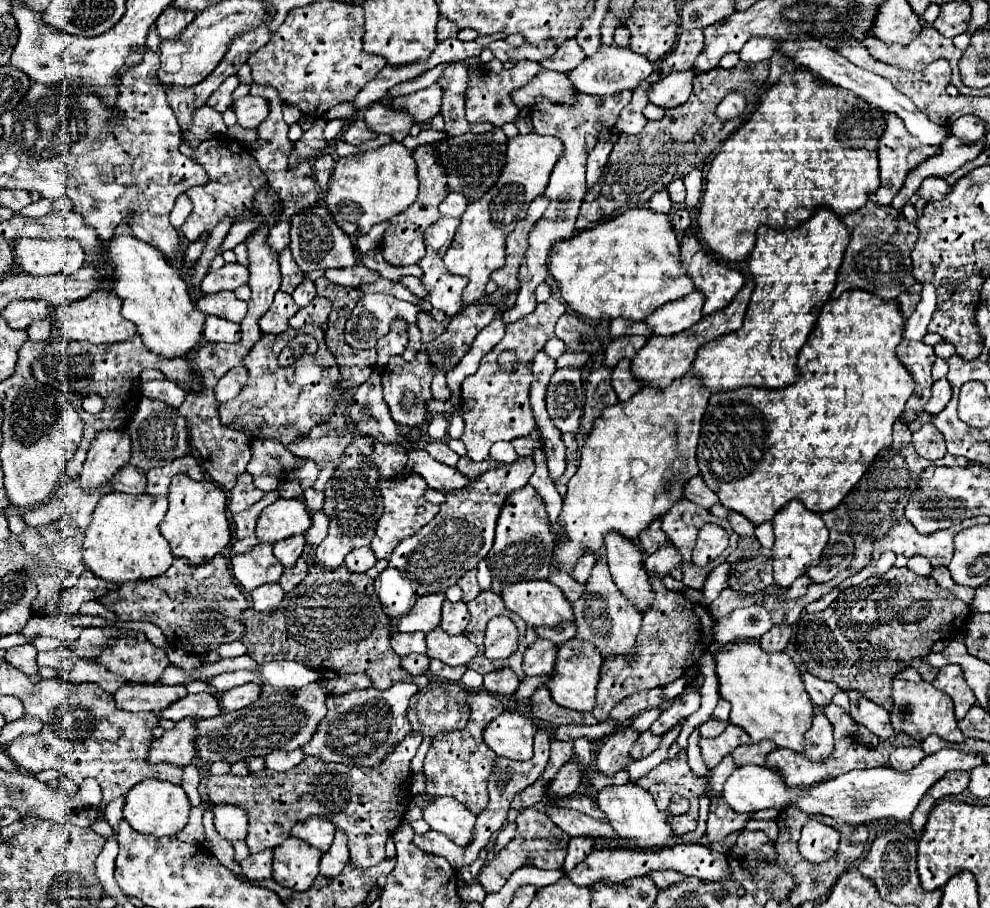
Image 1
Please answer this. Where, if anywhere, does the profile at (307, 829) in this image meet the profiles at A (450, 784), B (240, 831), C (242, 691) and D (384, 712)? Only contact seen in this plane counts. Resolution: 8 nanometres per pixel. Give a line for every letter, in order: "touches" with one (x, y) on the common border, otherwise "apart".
A: apart
B: apart
C: apart
D: apart

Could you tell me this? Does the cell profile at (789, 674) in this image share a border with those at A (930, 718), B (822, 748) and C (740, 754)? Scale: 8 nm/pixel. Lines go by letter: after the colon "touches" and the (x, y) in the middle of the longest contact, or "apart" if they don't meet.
A: apart
B: touches (809, 728)
C: touches (765, 739)

